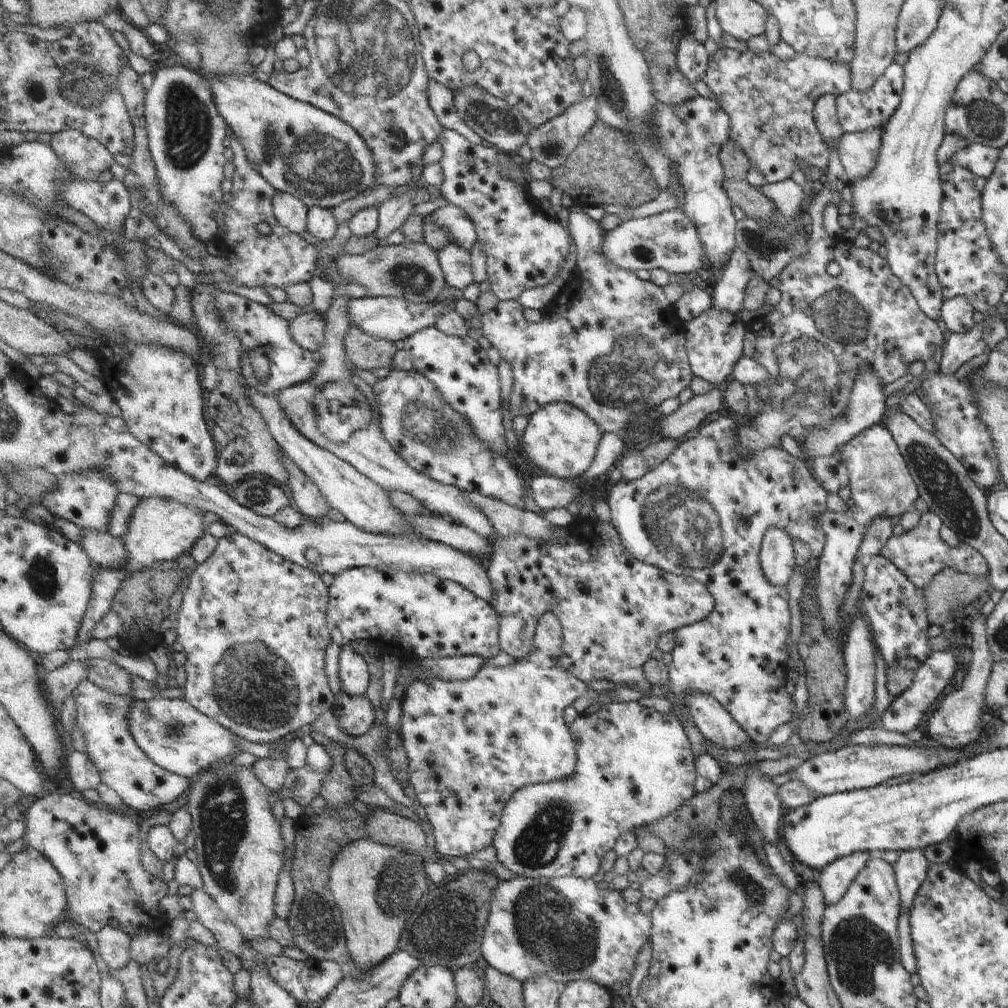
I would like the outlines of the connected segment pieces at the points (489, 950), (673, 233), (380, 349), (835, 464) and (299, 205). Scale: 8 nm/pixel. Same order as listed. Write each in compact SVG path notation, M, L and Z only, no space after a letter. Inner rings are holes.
M515 877L508 881L500 881L495 894L493 894L492 909L488 918L487 926L485 927L485 934L483 935L482 956L486 962L493 968L500 970L503 974L511 976L522 983L529 982L537 976L549 976L551 980L564 986L567 982L575 982L575 980L595 980L597 984L609 988L612 994L616 993L619 986L625 986L631 982L633 972L637 968L637 956L643 950L645 942L652 937L652 915L647 915L637 904L629 904L623 896L621 891L616 891L609 887L609 889L599 888L597 883L593 882L591 878L579 877Z
M684 209L663 211L649 217L629 219L615 230L610 230L601 248L603 256L629 271L652 271L661 268L670 273L685 275L693 273L699 277L706 274L707 258L697 238L697 226L691 222Z
M351 325L345 336L348 360L361 370L373 368L389 369L394 365L394 354L398 351L394 341L373 338L373 335Z
M815 456L808 459L807 467L813 478L829 494L837 494L840 488L849 484L845 466L831 456Z
M277 191L273 198L273 210L286 229L298 235L309 232L309 207L298 198Z

